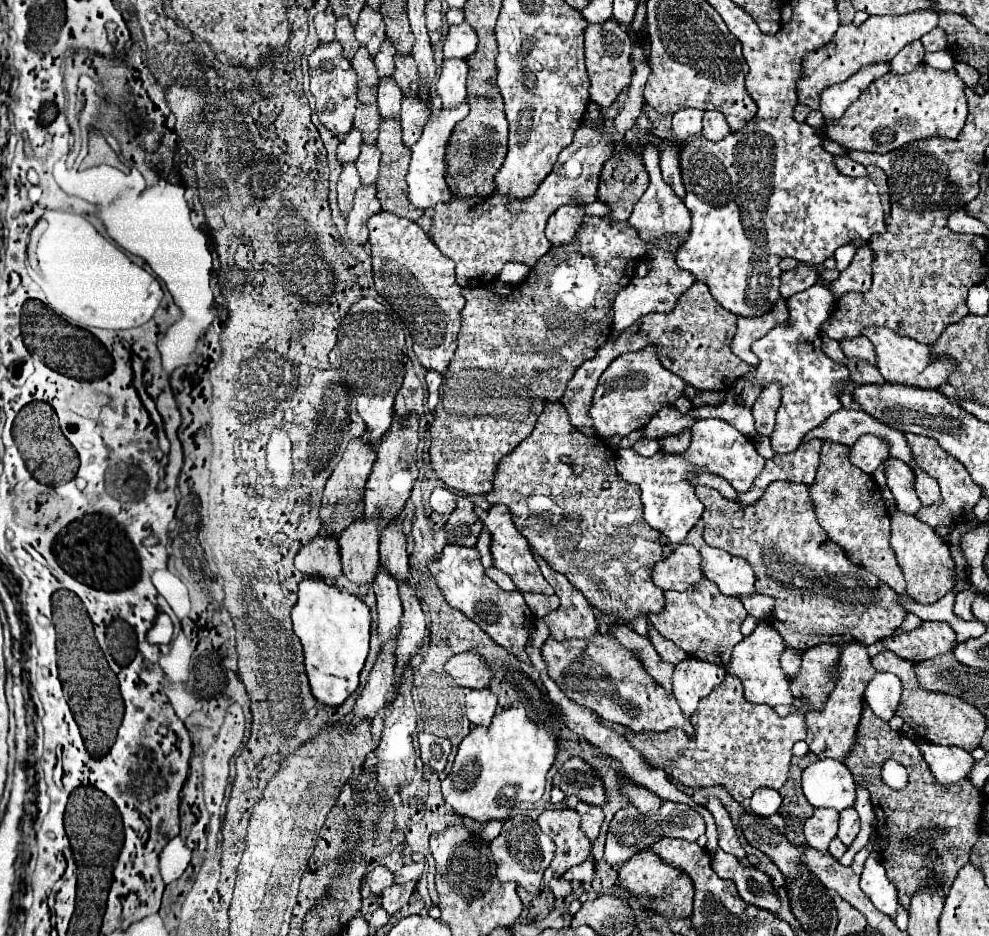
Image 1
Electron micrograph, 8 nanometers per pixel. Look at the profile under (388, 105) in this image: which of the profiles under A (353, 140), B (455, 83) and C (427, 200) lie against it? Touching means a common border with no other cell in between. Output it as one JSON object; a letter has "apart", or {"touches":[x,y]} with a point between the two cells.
{"A":"apart","B":"apart","C":"apart"}

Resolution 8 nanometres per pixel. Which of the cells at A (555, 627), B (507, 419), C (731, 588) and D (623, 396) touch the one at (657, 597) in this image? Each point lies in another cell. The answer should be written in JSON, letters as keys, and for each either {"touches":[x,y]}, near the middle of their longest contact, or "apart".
{"A":{"touches":[567,579]},"B":{"touches":[519,443]},"C":"apart","D":{"touches":[601,437]}}

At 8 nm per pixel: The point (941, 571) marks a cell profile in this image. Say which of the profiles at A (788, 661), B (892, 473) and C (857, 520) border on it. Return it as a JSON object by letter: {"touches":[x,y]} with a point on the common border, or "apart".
{"A":"apart","B":{"touches":[904,511]},"C":{"touches":[895,556]}}

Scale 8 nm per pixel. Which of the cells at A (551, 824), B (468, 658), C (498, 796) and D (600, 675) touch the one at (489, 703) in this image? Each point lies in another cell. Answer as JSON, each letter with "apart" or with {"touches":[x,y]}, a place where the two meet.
{"A":"apart","B":{"touches":[477,689]},"C":{"touches":[490,723]},"D":"apart"}

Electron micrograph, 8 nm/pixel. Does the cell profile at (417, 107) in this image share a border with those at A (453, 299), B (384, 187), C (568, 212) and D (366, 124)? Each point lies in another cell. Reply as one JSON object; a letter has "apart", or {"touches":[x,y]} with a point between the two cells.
{"A":"apart","B":{"touches":[402,133]},"C":"apart","D":"apart"}

